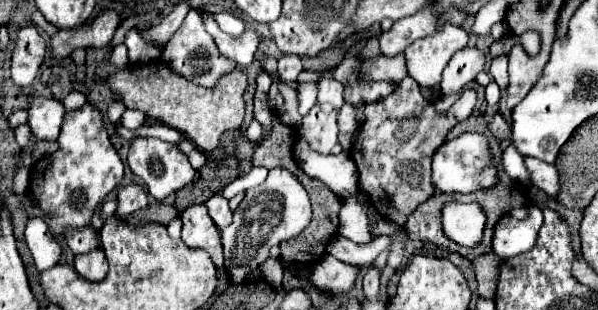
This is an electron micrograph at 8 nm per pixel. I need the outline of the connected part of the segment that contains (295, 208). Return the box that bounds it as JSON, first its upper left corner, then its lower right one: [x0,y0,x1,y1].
[223,167,311,283]

